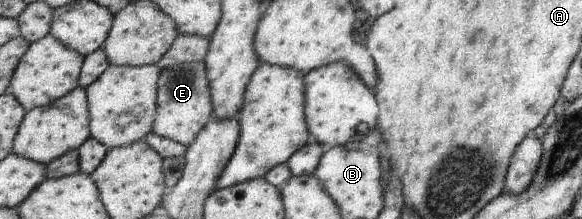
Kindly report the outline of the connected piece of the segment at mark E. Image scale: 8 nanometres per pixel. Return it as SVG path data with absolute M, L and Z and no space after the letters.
M180 35L169 53L159 62L163 70L158 81L158 112L154 131L161 137L191 146L212 120L212 104L208 68L204 64L210 50L210 40L201 36Z

